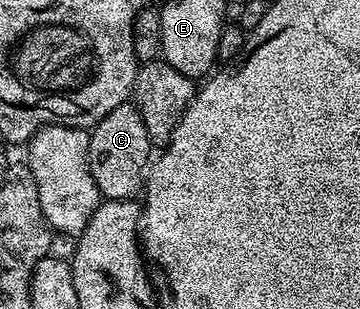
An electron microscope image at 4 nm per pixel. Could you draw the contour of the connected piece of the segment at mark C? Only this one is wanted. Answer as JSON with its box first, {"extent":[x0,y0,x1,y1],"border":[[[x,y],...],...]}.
{"extent":[89,104,153,200],"border":[[[131,104],[108,110],[96,126],[90,127],[89,133],[89,168],[100,195],[107,200],[134,199],[135,193],[144,189],[145,175],[153,158],[149,132],[145,132],[145,120],[141,120],[139,111]]]}

